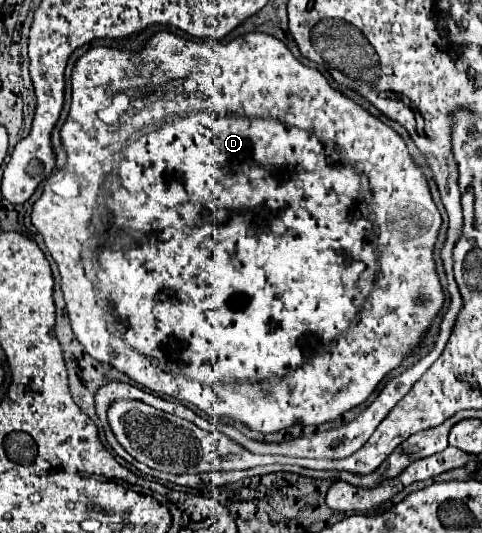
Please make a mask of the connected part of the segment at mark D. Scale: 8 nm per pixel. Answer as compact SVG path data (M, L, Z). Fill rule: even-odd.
M156 31L146 41L146 47L142 47L140 51L124 51L116 47L94 47L86 51L72 69L72 105L70 105L68 119L64 127L60 129L60 139L66 149L68 161L54 175L54 179L46 179L44 193L34 203L32 225L44 237L44 243L58 265L58 271L62 277L60 287L62 287L62 295L66 301L66 311L68 311L68 319L70 319L74 335L96 361L116 367L118 371L126 373L132 381L136 381L138 385L154 393L192 403L200 411L208 413L212 419L230 417L258 433L276 433L296 423L322 425L322 423L334 421L342 417L346 411L350 411L352 407L362 405L374 393L378 383L392 369L400 367L400 363L424 343L428 329L432 327L436 315L440 313L444 305L446 297L444 297L444 291L436 273L434 255L432 255L436 239L438 239L438 231L442 225L442 217L440 217L438 207L432 201L428 181L424 173L420 171L420 167L412 161L412 155L408 153L404 139L392 127L388 127L378 117L362 109L356 101L348 99L338 89L332 89L326 77L318 69L302 65L280 39L268 33L252 31L252 33L232 39L230 43L218 43L214 39L184 39L168 31ZM106 107L120 107L125 112L120 113L120 117L114 123L104 123L98 119L98 109L106 109ZM244 115L264 117L264 119L246 119ZM322 141L336 143L340 147L342 157L350 161L356 167L356 171L354 167L350 167L350 163L342 163L342 159L334 155L334 147L330 147L330 143L322 143ZM374 223L378 227L378 239L376 239L378 253L374 251ZM366 295L370 295L368 307L366 307ZM106 313L108 313L110 333L118 335L120 339L108 333ZM152 359L156 361L164 359L174 371L182 375L166 373L158 369L158 365Z

